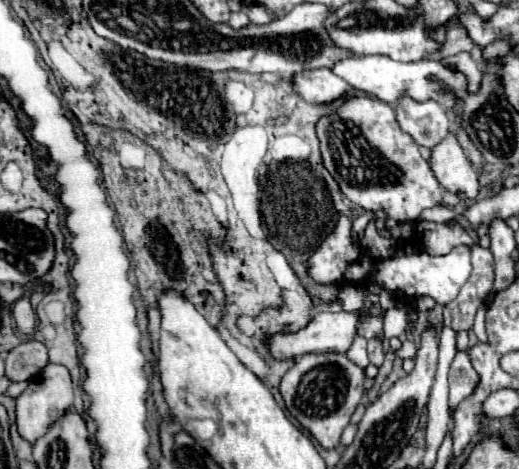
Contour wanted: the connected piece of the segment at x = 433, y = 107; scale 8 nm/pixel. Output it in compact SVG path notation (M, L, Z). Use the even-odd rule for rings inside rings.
M408 96L396 102L396 120L402 132L410 134L418 146L432 150L450 132L448 112L434 100L416 102Z

